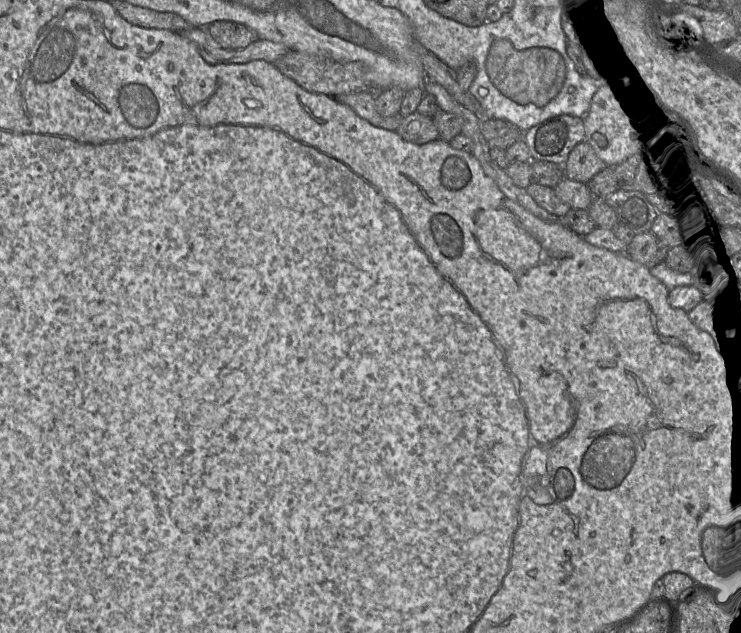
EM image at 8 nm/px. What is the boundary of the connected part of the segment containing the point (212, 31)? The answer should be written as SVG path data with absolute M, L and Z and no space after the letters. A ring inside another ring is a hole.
M216 21L205 29L216 44L225 50L244 49L259 39L254 30L230 21Z

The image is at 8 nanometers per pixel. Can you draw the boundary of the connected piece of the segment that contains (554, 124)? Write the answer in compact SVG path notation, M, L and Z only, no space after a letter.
M558 115L531 127L522 139L531 153L531 161L542 160L564 165L573 148L585 141L585 127L583 117L572 115Z

